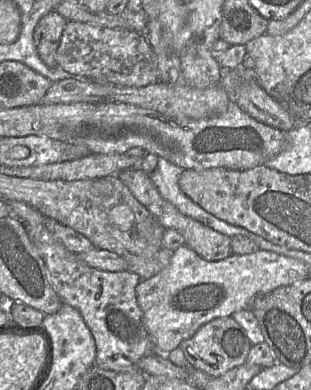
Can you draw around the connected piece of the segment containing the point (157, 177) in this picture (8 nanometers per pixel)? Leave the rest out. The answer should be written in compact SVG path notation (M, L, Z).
M158 158L157 164L149 177L160 195L183 215L229 237L236 235L236 233L244 236L245 232L249 232L245 228L231 225L216 218L187 197L179 187L179 179L183 171L182 168L166 159Z

